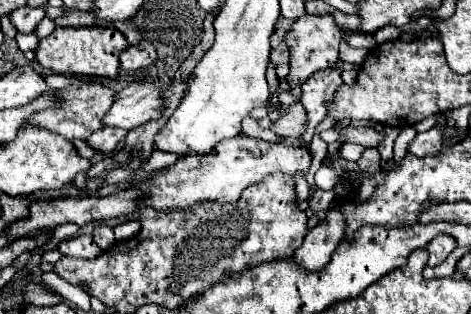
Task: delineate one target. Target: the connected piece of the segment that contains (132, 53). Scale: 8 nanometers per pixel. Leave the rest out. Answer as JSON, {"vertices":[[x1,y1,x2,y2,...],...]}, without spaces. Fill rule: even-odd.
{"vertices":[[142,40,136,46,128,46,122,54,120,54,120,68,122,70,138,70,138,68,146,68,156,60,156,50,148,40]]}

